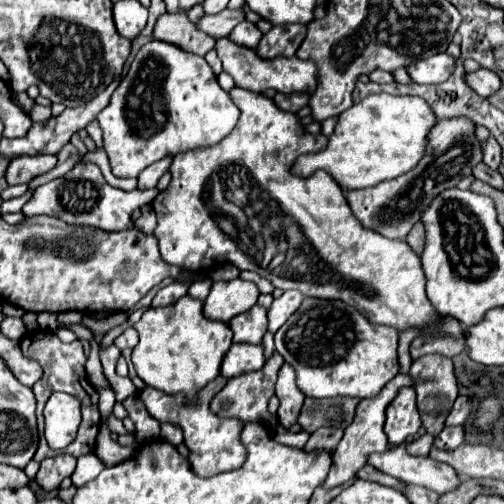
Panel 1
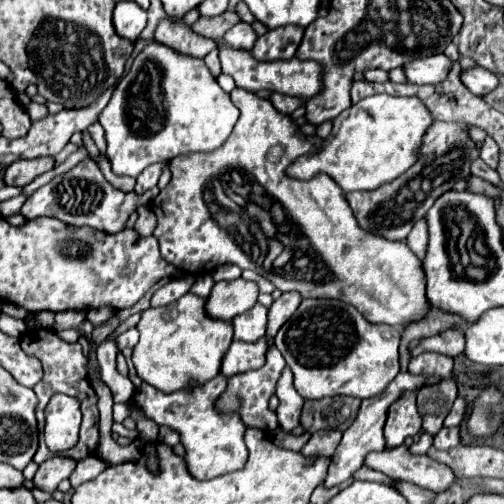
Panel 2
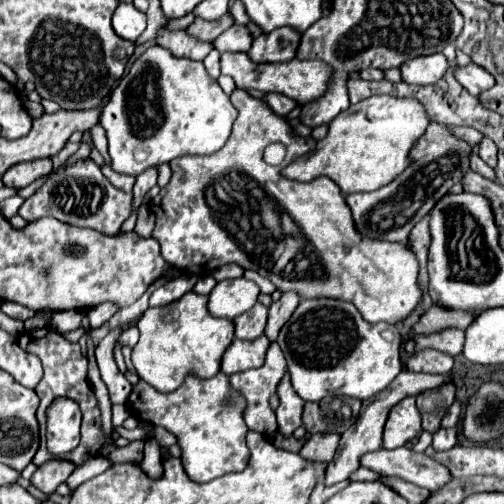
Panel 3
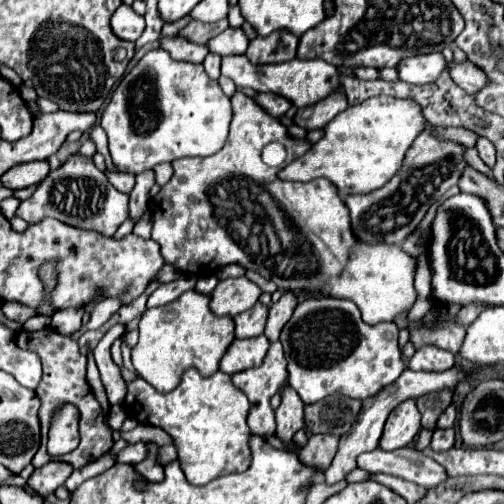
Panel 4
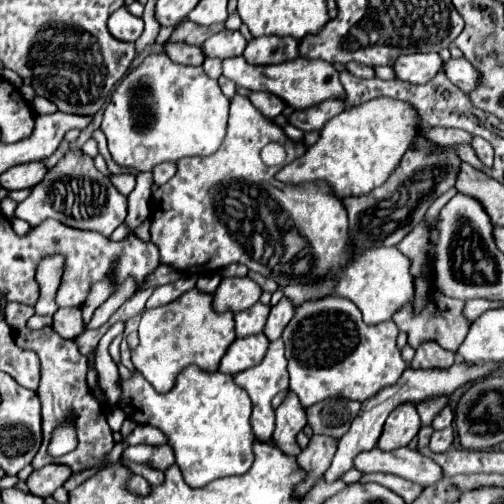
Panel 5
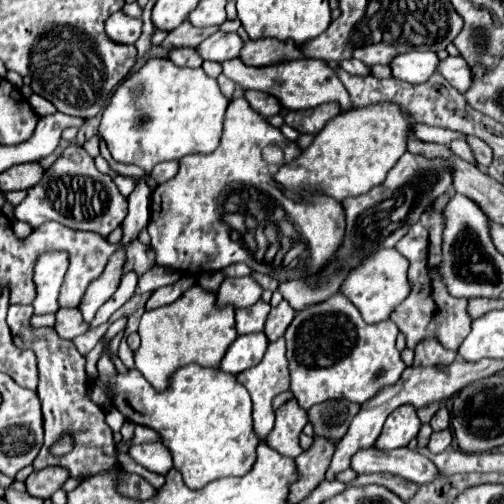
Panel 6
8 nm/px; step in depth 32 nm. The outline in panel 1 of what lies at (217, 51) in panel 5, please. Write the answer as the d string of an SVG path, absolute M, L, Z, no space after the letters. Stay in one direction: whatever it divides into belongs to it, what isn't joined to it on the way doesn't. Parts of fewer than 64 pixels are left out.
M244 20L244 22L240 22L240 24L232 30L232 34L230 34L228 38L230 38L230 40L234 40L236 44L240 44L240 46L256 48L256 44L258 44L258 42L260 42L260 38L262 38L262 32L258 30L258 26L256 26L256 24L252 24L252 22Z

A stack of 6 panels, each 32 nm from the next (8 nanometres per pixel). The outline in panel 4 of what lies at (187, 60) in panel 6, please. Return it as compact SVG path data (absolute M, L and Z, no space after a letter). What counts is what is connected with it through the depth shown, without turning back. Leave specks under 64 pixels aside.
M164 36L160 38L160 46L170 52L174 60L186 60L186 62L202 62L208 54L206 44L192 44L190 40L184 40L184 36Z

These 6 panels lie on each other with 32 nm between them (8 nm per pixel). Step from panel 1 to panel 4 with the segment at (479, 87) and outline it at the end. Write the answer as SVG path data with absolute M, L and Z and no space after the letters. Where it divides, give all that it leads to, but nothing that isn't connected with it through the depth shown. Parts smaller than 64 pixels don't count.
M472 62L452 64L450 66L450 76L468 94L476 94L476 92L480 92L480 88L488 86L488 76L480 68L476 68Z

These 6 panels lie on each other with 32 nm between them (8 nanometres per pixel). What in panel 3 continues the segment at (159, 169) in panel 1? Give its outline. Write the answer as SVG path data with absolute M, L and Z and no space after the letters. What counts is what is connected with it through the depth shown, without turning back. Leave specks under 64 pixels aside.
M156 166L156 168L146 168L146 170L136 178L136 184L134 184L134 190L132 190L132 194L134 194L134 212L136 212L138 206L142 204L144 194L146 194L152 186L156 186L156 180L158 180L158 166Z

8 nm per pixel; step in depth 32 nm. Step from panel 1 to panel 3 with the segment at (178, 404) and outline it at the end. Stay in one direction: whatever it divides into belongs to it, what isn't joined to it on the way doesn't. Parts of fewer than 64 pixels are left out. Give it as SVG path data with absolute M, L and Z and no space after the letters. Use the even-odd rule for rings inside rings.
M218 372L208 380L188 376L186 382L170 394L162 394L140 380L132 386L132 394L126 402L130 414L134 412L140 420L152 422L154 426L164 426L178 438L184 470L194 482L208 482L228 472L240 472L246 468L250 452L246 446L248 426L242 418L244 406L244 398L230 390L228 376L224 372ZM226 400L230 400L230 404L226 404Z

